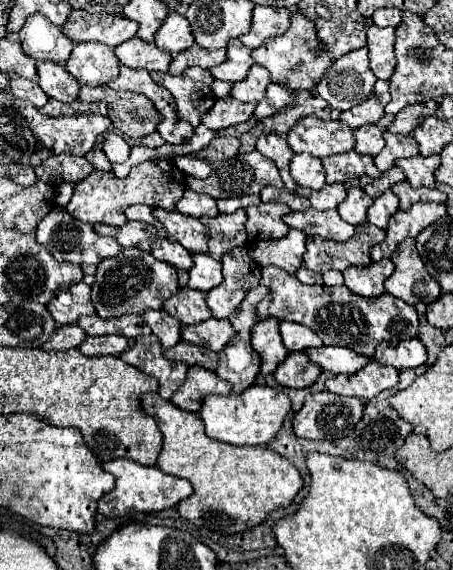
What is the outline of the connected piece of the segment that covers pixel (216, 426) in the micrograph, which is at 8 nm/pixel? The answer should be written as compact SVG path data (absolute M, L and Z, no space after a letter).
M252 385L242 393L230 393L230 395L208 395L202 401L200 419L204 421L206 435L230 443L230 445L266 445L282 427L284 417L290 411L290 399L286 393L276 391L272 387L260 387Z

